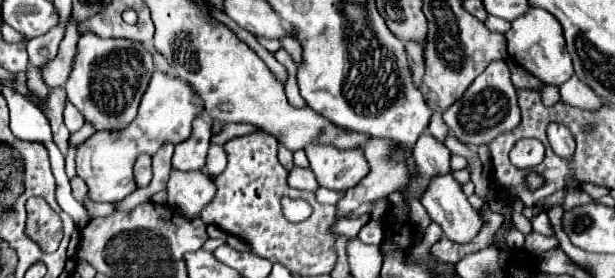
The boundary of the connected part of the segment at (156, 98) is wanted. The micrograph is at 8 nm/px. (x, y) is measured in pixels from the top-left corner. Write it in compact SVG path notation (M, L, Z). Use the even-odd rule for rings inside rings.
M154 73L150 85L142 97L138 117L124 131L100 131L86 139L76 149L76 175L86 183L88 197L92 201L122 201L126 195L138 189L133 178L133 165L140 153L154 155L164 143L180 143L190 137L194 117L202 111L192 103L192 87L176 77Z

